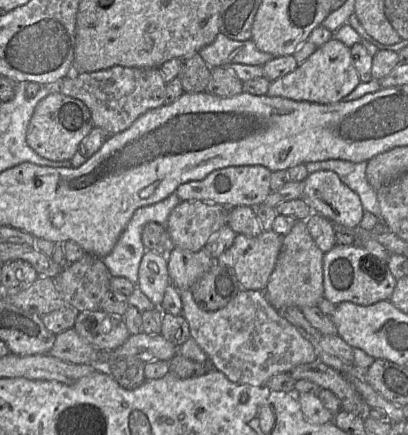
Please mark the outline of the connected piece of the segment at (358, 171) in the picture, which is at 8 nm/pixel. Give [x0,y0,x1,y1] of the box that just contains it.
[306,159,385,224]

